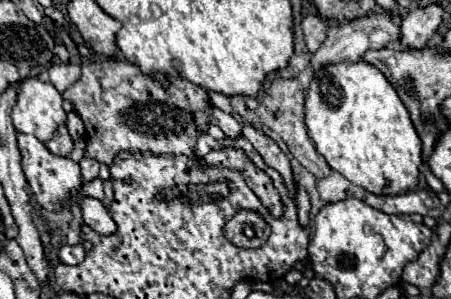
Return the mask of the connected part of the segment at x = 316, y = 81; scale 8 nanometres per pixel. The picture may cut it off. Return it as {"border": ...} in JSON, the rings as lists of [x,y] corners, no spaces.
{"border":[[[364,60],[322,66],[310,82],[306,128],[328,166],[352,184],[380,196],[396,196],[418,186],[422,142],[408,108],[376,66]]]}

